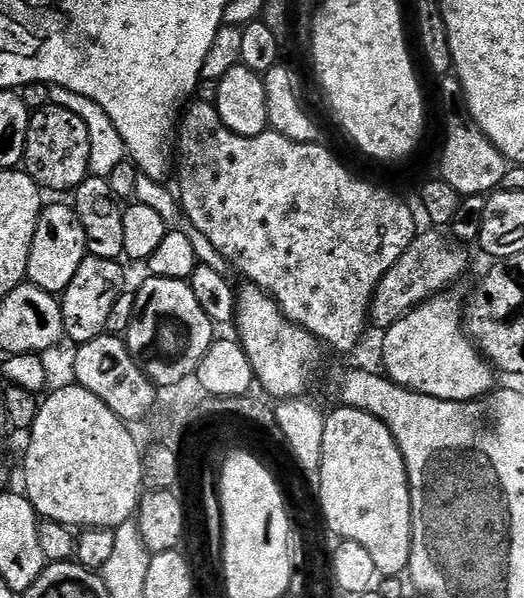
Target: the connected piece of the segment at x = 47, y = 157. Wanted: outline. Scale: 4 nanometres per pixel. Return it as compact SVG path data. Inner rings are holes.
M47 106L35 111L30 117L22 164L38 187L47 193L69 193L78 188L90 170L88 126L84 126L84 122L80 122L72 110Z

